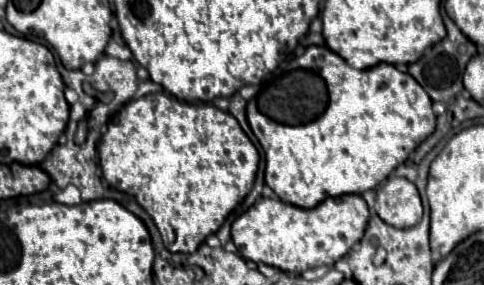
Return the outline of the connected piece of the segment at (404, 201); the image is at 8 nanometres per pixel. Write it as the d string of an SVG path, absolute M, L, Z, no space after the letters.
M391 175L377 189L375 213L393 227L413 227L423 217L423 205L417 187L405 177Z

